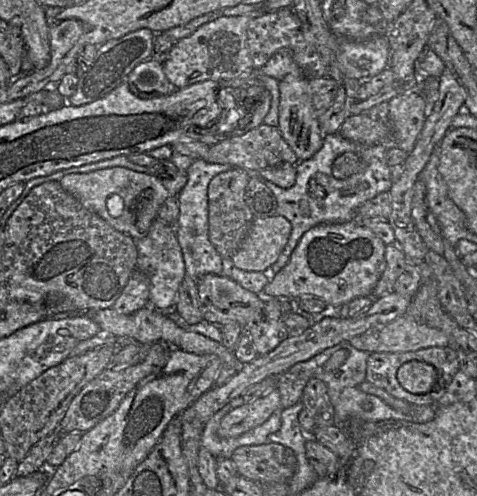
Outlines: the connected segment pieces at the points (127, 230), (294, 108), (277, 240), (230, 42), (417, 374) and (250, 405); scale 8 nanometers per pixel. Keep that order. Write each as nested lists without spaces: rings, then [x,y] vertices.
[[[112,167],[85,174],[65,175],[59,183],[83,207],[96,213],[114,229],[136,241],[148,234],[165,200],[178,196],[187,183],[187,175],[186,172],[178,172],[174,178],[162,179],[124,167]]]
[[[287,75],[279,81],[280,105],[278,129],[299,161],[310,159],[323,145],[317,111],[313,107],[308,88],[308,78],[303,75]]]
[[[284,216],[254,218],[246,238],[231,258],[233,264],[245,271],[268,270],[287,245],[291,231],[292,225]]]
[[[220,16],[188,37],[177,40],[163,63],[168,80],[181,89],[206,80],[248,78],[255,67],[247,45],[247,28],[255,16]]]
[[[418,360],[404,363],[397,372],[400,385],[413,394],[429,392],[437,378],[438,373],[433,365]]]
[[[275,388],[228,412],[220,422],[218,434],[223,438],[238,436],[263,424],[280,405],[281,395]]]

